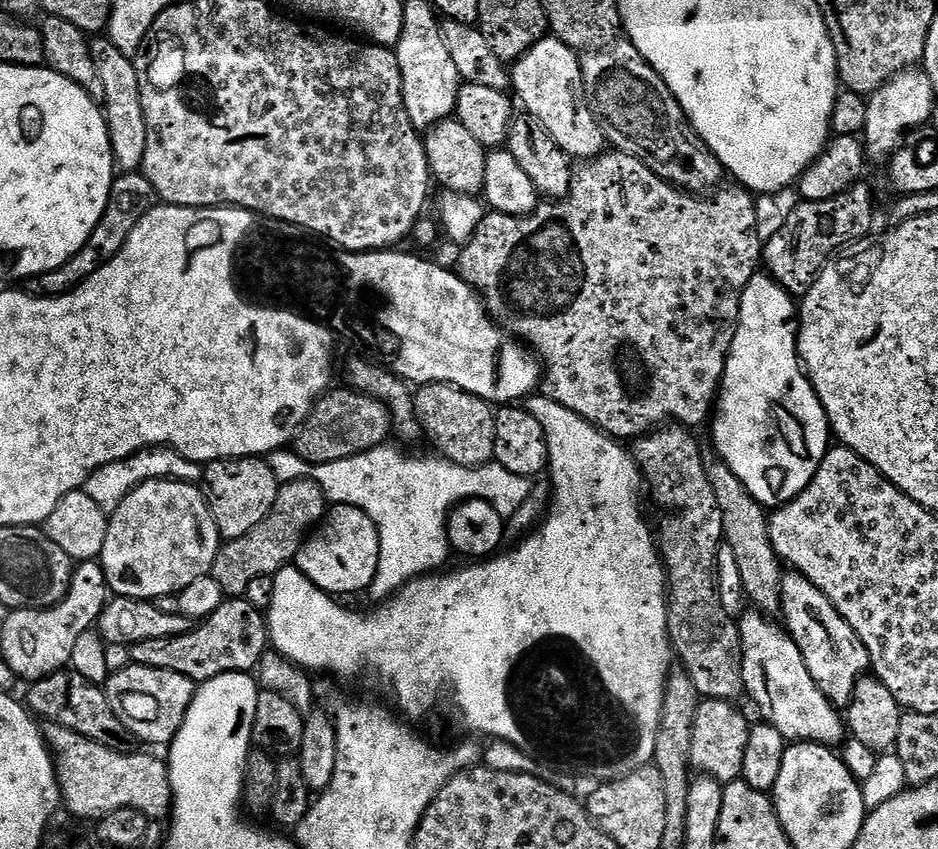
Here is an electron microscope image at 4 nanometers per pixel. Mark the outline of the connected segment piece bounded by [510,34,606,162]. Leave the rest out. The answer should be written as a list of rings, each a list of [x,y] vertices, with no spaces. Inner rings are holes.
[[[545,35],[525,56],[511,65],[510,88],[516,91],[515,99],[524,103],[525,110],[529,112],[527,115],[565,156],[583,162],[593,160],[605,151],[606,133],[596,123],[592,109],[586,103],[585,93],[584,96],[580,93],[580,64],[576,60],[579,60],[577,53],[555,36]]]

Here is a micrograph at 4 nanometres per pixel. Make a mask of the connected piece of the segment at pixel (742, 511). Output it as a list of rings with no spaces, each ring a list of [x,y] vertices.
[[[709,459],[706,469],[716,499],[716,508],[722,512],[723,543],[731,550],[734,562],[738,566],[743,595],[747,603],[748,600],[752,603],[749,605],[755,611],[763,612],[769,618],[775,617],[780,612],[782,564],[769,542],[766,509],[748,493],[739,478],[725,466],[723,460]]]

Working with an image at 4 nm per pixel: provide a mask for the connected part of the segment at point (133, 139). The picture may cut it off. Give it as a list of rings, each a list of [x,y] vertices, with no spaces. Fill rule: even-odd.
[[[106,38],[93,39],[91,45],[94,70],[98,70],[98,78],[104,91],[102,111],[104,121],[108,124],[110,146],[116,167],[121,173],[139,172],[143,169],[146,154],[146,118],[142,114],[136,65]]]

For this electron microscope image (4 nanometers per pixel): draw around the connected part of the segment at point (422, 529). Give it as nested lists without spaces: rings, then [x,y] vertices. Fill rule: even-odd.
[[[381,446],[372,448],[350,458],[342,458],[338,462],[326,462],[315,465],[311,469],[311,479],[324,492],[325,497],[333,505],[349,504],[362,510],[374,522],[378,530],[378,570],[374,574],[372,584],[366,589],[376,602],[383,602],[395,596],[404,585],[418,576],[435,573],[445,567],[444,559],[450,556],[448,542],[448,514],[465,500],[481,500],[498,510],[502,517],[509,518],[526,500],[534,487],[533,481],[526,476],[510,474],[500,464],[489,462],[477,468],[458,466],[443,458],[423,460],[420,456],[403,456],[396,448]]]

